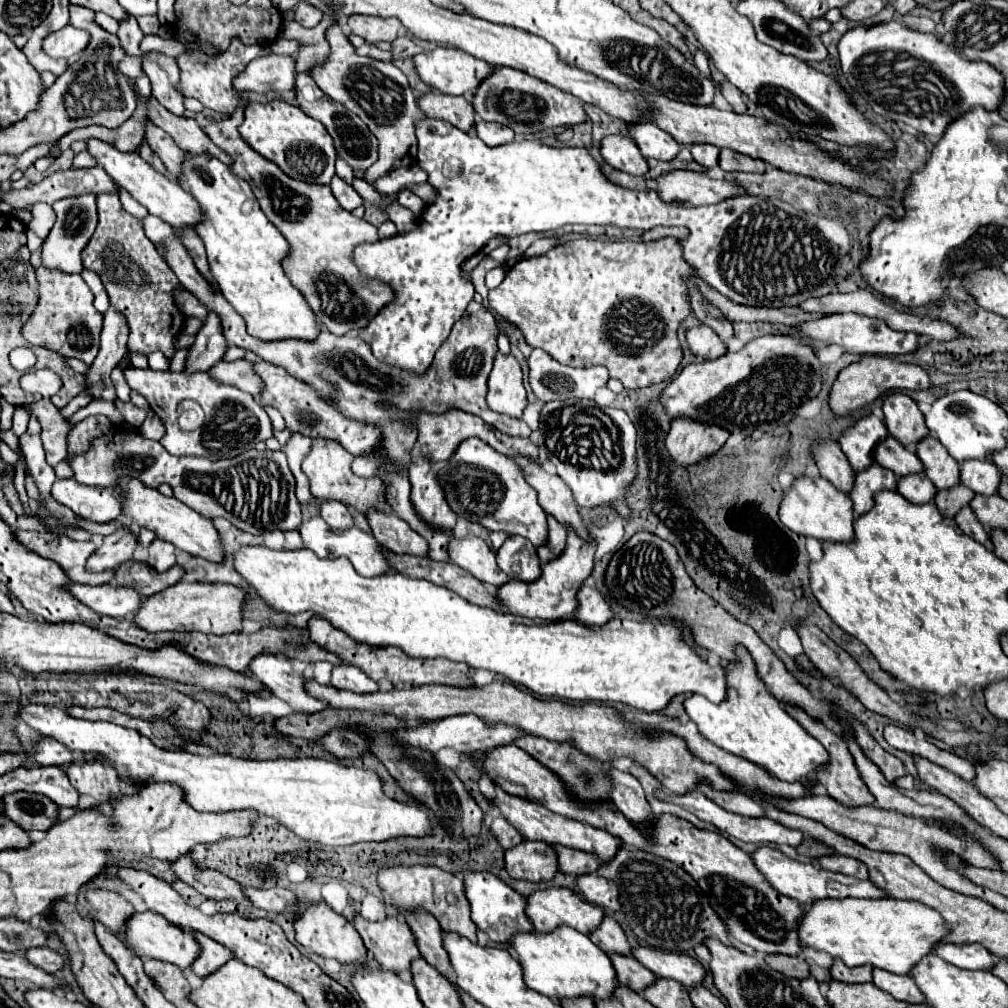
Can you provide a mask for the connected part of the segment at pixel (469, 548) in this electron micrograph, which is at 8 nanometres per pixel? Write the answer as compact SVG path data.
M466 535L462 539L454 537L454 541L448 545L448 555L454 565L494 587L500 587L510 579L496 565L496 553L476 535Z

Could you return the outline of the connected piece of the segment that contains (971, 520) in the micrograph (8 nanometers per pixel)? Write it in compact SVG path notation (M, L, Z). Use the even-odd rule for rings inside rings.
M964 507L964 509L960 509L960 513L956 515L956 523L958 523L958 527L966 533L966 535L970 535L974 541L978 541L978 543L982 543L986 549L994 549L994 545L992 545L992 541L990 541L990 533L982 527L982 523L974 517L974 511L970 509L970 507Z

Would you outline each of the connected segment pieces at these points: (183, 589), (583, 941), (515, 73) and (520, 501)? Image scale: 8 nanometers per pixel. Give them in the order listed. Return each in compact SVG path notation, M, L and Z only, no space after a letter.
M180 581L158 595L142 599L134 623L144 631L200 631L206 635L226 635L242 629L244 591L226 583L186 583Z
M558 927L552 933L520 933L514 937L512 947L520 955L524 981L530 989L550 999L610 999L618 989L616 971L610 957L598 949L588 935L570 927Z
M494 67L490 77L486 77L482 85L478 85L472 99L472 107L480 119L508 125L518 139L536 135L546 129L574 125L586 119L586 111L582 107L582 101L578 101L578 97L562 89L556 89L546 81L540 81L528 73L506 67Z
M472 437L470 441L462 441L462 445L458 445L458 449L454 451L454 457L450 457L450 461L440 467L438 481L442 481L446 501L450 509L458 513L458 517L480 523L488 531L502 531L506 535L526 537L534 547L546 543L546 513L538 505L538 495L534 493L534 487L524 481L522 471L514 459L502 457L482 439Z

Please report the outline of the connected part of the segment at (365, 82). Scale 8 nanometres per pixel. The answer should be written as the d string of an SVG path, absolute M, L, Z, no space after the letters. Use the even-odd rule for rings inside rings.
M338 21L326 29L326 39L330 43L330 55L322 65L310 69L310 77L328 97L358 115L378 137L378 161L364 173L364 179L374 185L382 175L402 165L416 165L414 123L424 115L416 105L416 97L410 91L406 75L392 63L358 55Z

